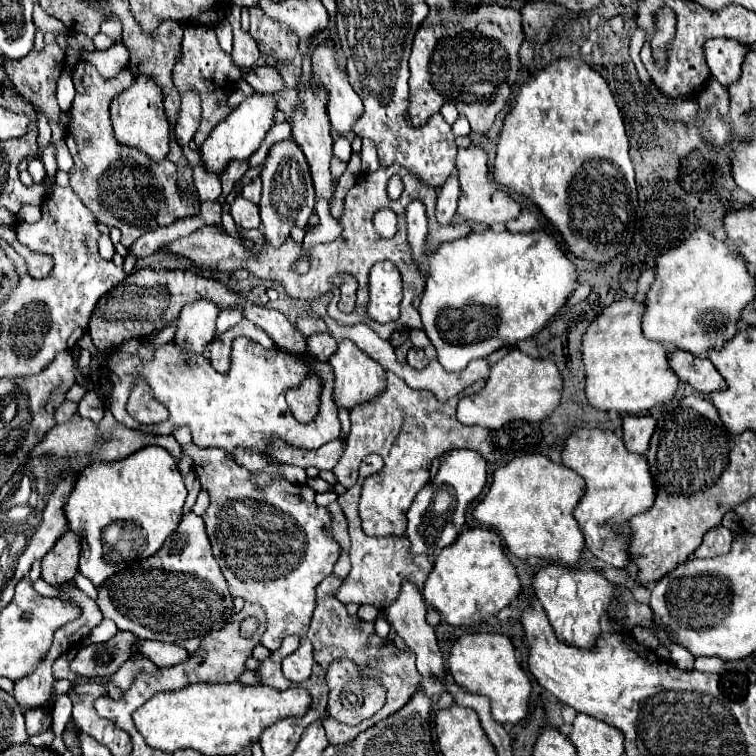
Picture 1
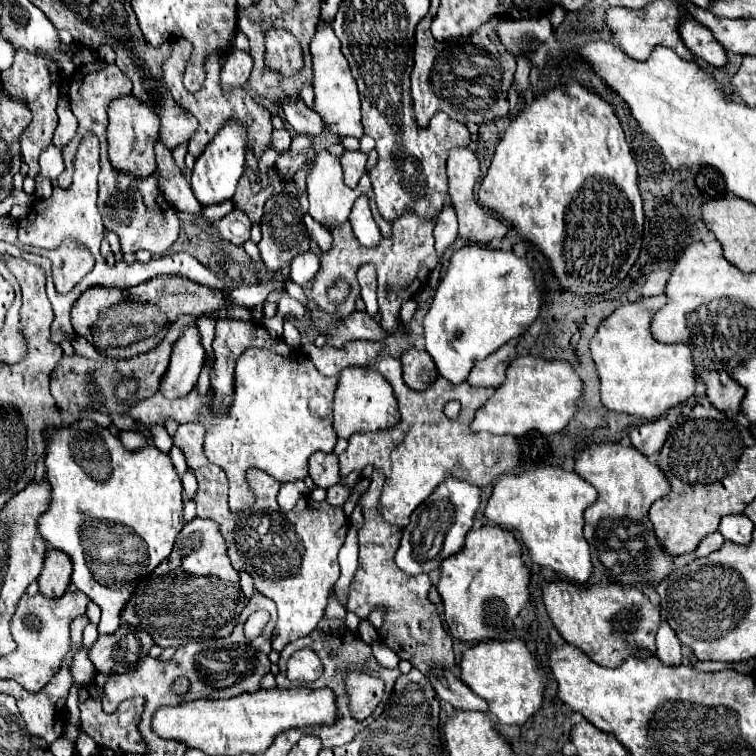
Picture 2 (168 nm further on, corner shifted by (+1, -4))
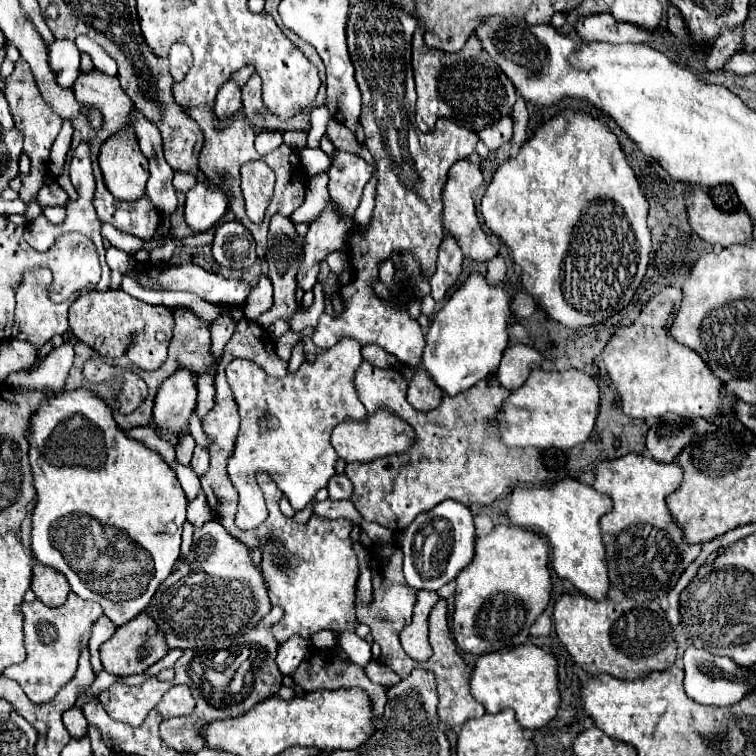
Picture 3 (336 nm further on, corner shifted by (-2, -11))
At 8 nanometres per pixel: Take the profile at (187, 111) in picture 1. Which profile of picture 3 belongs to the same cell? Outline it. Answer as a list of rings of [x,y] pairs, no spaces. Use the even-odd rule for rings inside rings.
[[[175,174],[175,178],[173,178],[173,186],[175,186],[175,190],[177,190],[177,192],[183,192],[183,194],[187,194],[195,184],[197,184],[197,178],[195,178],[195,176]]]

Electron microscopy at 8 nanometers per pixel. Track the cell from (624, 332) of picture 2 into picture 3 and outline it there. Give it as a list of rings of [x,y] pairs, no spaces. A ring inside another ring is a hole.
[[[671,290],[665,298],[657,296],[655,302],[649,302],[639,320],[635,320],[631,326],[621,328],[605,346],[603,350],[603,362],[609,372],[609,378],[615,386],[615,390],[621,396],[623,412],[631,418],[649,418],[649,416],[663,416],[667,412],[675,412],[679,416],[687,418],[723,418],[725,410],[721,406],[721,388],[723,382],[709,370],[707,362],[691,348],[679,344],[675,338],[669,336],[669,326],[673,322],[675,304],[681,300],[681,290]]]

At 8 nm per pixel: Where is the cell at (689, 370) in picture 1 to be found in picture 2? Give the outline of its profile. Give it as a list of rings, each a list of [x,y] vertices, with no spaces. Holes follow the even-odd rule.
[[[700,369],[696,379],[706,385],[706,397],[716,409],[738,413],[738,405],[746,393],[726,371]]]

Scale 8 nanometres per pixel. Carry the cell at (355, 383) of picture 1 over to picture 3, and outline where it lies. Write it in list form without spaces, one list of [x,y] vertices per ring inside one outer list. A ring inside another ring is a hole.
[[[379,408],[365,422],[343,422],[343,424],[339,424],[333,430],[331,444],[337,450],[339,458],[343,458],[347,464],[351,464],[351,462],[367,464],[367,462],[373,462],[377,458],[385,458],[385,456],[393,456],[393,454],[399,456],[399,454],[407,452],[415,442],[413,436],[415,436],[415,432],[407,422],[393,416],[391,412],[385,412],[385,408]]]

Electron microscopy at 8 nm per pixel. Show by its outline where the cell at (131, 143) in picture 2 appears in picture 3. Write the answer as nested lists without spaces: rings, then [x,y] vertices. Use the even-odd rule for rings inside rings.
[[[125,124],[125,128],[121,128],[119,132],[115,132],[113,136],[109,136],[99,152],[99,168],[103,172],[103,180],[105,186],[109,188],[109,192],[117,198],[117,200],[139,200],[141,196],[145,196],[145,184],[149,178],[149,166],[147,166],[147,158],[141,154],[135,132],[131,128],[131,124]]]

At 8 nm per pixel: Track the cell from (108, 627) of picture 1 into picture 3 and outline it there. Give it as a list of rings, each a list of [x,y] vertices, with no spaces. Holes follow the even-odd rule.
[[[79,388],[79,390],[65,390],[61,394],[53,394],[47,400],[43,400],[37,408],[37,412],[33,414],[33,418],[29,420],[29,430],[25,432],[25,438],[29,442],[29,462],[31,462],[31,472],[33,472],[33,486],[35,486],[35,506],[33,506],[33,514],[31,514],[31,522],[33,522],[33,530],[31,530],[31,550],[33,556],[39,564],[43,566],[51,566],[57,572],[65,574],[65,578],[71,584],[71,590],[83,598],[83,600],[95,600],[103,606],[105,616],[111,618],[113,624],[127,624],[129,620],[133,620],[137,614],[143,612],[143,608],[151,602],[153,594],[157,592],[157,588],[161,586],[161,582],[171,574],[177,558],[179,558],[179,546],[181,546],[181,532],[183,532],[183,522],[185,522],[185,508],[187,508],[187,496],[179,484],[179,480],[175,478],[175,472],[165,464],[165,460],[145,448],[143,442],[137,442],[129,436],[125,436],[125,432],[117,426],[117,422],[113,420],[113,410],[111,406],[99,398],[95,392],[87,390],[87,388]],[[83,438],[83,444],[79,442]],[[113,442],[117,442],[117,446],[113,446]],[[79,446],[83,446],[85,454],[79,456]]]

